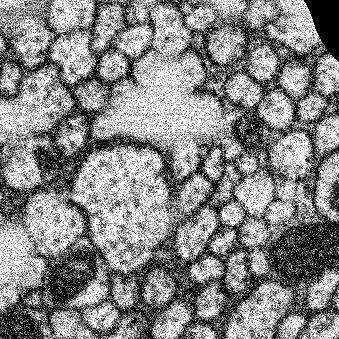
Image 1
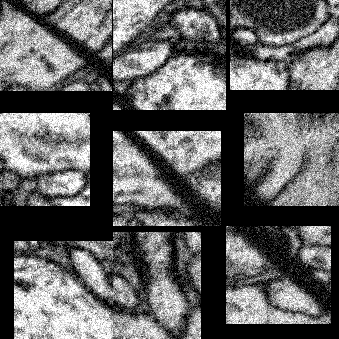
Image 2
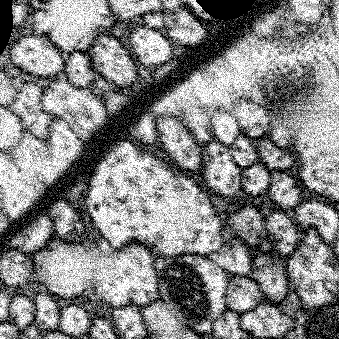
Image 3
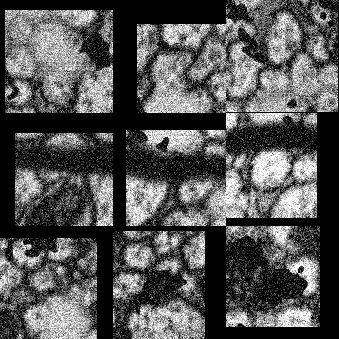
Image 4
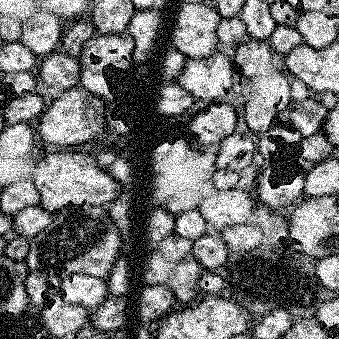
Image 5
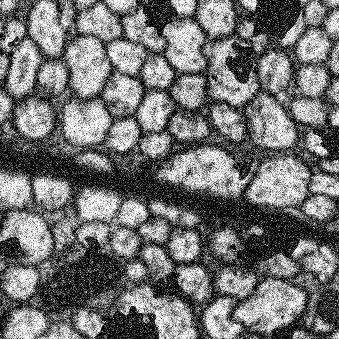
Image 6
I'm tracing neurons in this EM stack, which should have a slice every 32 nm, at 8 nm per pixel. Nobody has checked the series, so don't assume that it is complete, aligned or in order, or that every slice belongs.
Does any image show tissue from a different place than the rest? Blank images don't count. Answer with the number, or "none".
2

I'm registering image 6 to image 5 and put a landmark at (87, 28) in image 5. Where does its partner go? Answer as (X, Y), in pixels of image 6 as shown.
(243, 27)

